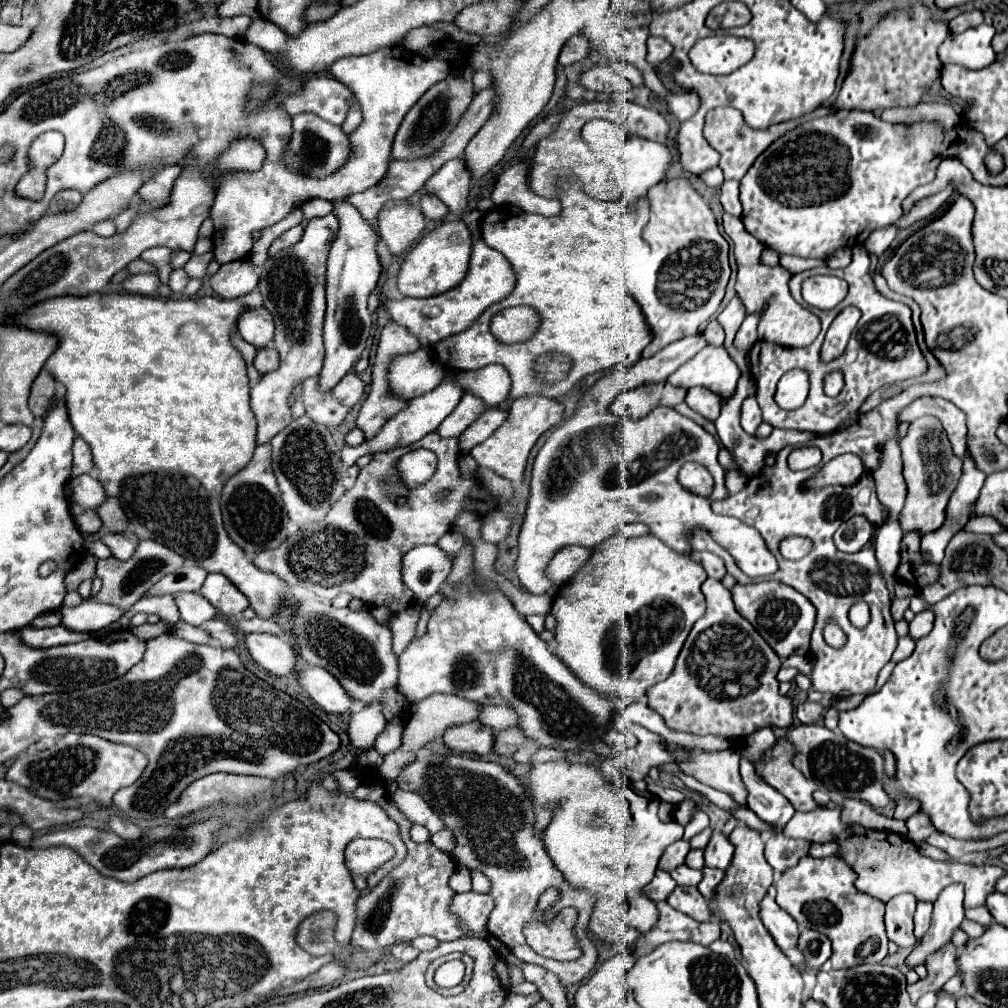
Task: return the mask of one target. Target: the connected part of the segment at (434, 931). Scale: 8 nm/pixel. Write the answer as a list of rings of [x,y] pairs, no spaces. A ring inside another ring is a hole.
[[[400,826],[402,840],[408,848],[406,860],[390,874],[386,874],[376,888],[368,888],[368,884],[358,888],[360,898],[356,902],[358,918],[352,932],[352,948],[360,948],[368,954],[378,954],[394,944],[410,942],[418,936],[434,936],[438,940],[456,940],[464,936],[456,924],[456,918],[448,912],[448,904],[454,896],[448,880],[456,870],[456,864],[432,842],[412,842],[410,828],[412,826]]]

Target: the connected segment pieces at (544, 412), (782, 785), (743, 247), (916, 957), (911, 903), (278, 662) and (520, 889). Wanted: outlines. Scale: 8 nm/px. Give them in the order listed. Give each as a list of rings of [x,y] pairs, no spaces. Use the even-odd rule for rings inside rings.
[[[526,394],[522,398],[516,398],[516,402],[512,402],[506,422],[490,438],[486,438],[482,444],[474,446],[470,450],[470,454],[478,462],[478,466],[484,466],[484,468],[496,472],[498,476],[510,480],[512,484],[520,484],[524,478],[526,460],[530,456],[532,446],[538,442],[538,438],[546,430],[560,424],[562,416],[564,416],[564,406],[558,400],[544,398],[542,394]]]
[[[780,738],[774,748],[770,748],[756,764],[756,770],[770,786],[774,786],[782,796],[786,796],[796,810],[810,812],[818,806],[812,800],[812,792],[818,786],[812,780],[806,780],[804,775],[790,764],[792,756],[794,748],[784,738]]]
[[[724,214],[722,226],[724,226],[724,232],[730,236],[730,240],[734,242],[734,258],[736,258],[736,266],[738,266],[736,294],[742,300],[746,314],[750,314],[750,312],[760,314],[758,338],[784,346],[784,348],[788,348],[788,346],[800,348],[800,346],[810,344],[820,332],[820,320],[812,312],[802,308],[798,302],[794,302],[794,298],[790,296],[788,280],[792,278],[792,274],[782,266],[764,266],[760,262],[760,252],[764,250],[764,244],[760,244],[752,234],[746,232],[740,218],[736,218],[732,214]]]
[[[950,884],[934,902],[932,912],[932,924],[922,938],[920,946],[914,948],[914,952],[908,956],[908,966],[914,968],[916,964],[924,964],[926,956],[940,950],[944,944],[950,942],[952,932],[960,926],[964,920],[964,888],[962,884]]]
[[[898,894],[886,904],[886,932],[888,932],[888,938],[892,942],[896,942],[900,948],[908,948],[908,946],[916,944],[916,938],[912,934],[912,930],[914,930],[914,924],[912,924],[914,908],[916,908],[916,896],[914,894]]]
[[[246,634],[246,648],[256,664],[276,676],[286,676],[294,670],[294,648],[276,634]]]
[[[432,754],[428,758],[420,758],[408,764],[396,782],[402,790],[418,792],[430,806],[434,806],[444,824],[454,832],[456,848],[452,850],[452,858],[458,860],[458,866],[476,868],[488,876],[492,884],[488,894],[494,898],[494,910],[488,918],[488,934],[502,940],[518,960],[554,972],[564,988],[582,982],[594,968],[598,956],[594,944],[588,942],[586,936],[592,904],[596,898],[588,892],[574,890],[562,872],[556,866],[550,866],[550,856],[544,848],[542,836],[534,830],[534,804],[522,782],[500,764],[484,760],[472,762],[470,758],[454,754]],[[548,888],[556,888],[560,892],[560,900],[550,908],[550,912],[542,914],[544,918],[562,910],[564,906],[578,910],[578,924],[574,926],[574,932],[582,954],[576,960],[546,960],[544,956],[532,952],[524,940],[522,926],[536,918],[538,900]]]

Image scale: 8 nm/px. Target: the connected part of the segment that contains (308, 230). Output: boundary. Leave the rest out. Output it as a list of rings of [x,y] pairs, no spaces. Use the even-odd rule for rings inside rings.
[[[334,214],[312,218],[304,226],[302,240],[276,256],[268,258],[260,266],[258,290],[264,298],[264,308],[274,316],[276,334],[274,348],[280,354],[280,366],[274,372],[260,376],[260,382],[250,392],[250,404],[258,420],[258,444],[270,442],[286,424],[290,424],[290,406],[288,398],[296,384],[310,376],[318,376],[324,362],[324,272],[326,272],[326,254],[330,242],[336,238],[338,220]]]

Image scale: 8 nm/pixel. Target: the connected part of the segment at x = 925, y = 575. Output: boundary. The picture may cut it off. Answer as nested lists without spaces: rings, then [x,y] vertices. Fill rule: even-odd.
[[[908,534],[902,540],[902,568],[898,568],[898,580],[916,588],[924,588],[938,578],[940,566],[928,566],[920,556],[920,536]]]

